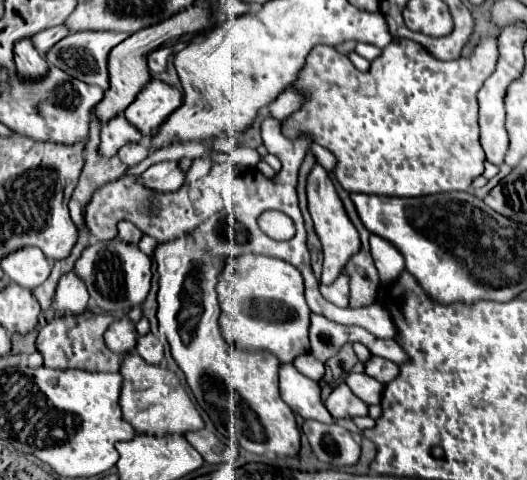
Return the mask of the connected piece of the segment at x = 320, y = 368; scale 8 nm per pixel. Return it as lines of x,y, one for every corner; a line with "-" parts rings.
310,353
298,357
298,359
294,361
294,367
296,367
302,375
306,375
306,377
310,377
310,379
314,379
314,381
320,381
320,379
324,377
324,363
318,361
318,359
314,359

